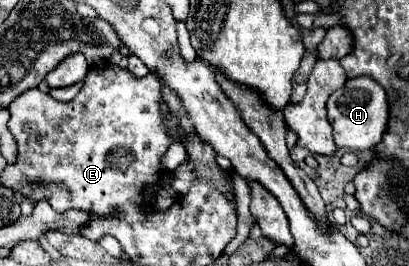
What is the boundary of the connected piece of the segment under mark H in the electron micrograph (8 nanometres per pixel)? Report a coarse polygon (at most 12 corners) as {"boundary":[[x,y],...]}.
{"boundary":[[354,77],[328,99],[338,149],[372,149],[388,123],[386,91]]}

